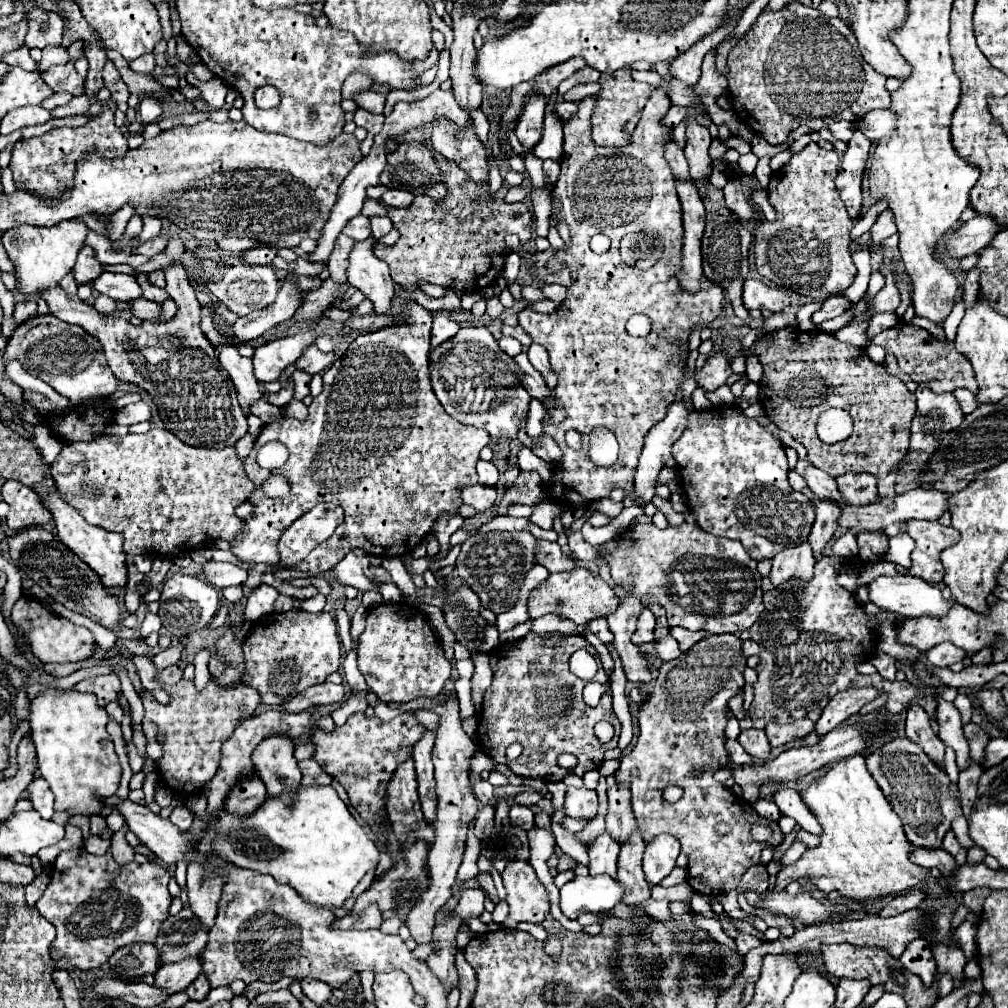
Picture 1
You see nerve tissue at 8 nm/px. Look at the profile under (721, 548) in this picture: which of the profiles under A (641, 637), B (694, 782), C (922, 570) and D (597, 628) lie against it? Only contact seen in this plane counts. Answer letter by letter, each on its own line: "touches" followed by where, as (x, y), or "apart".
A: touches (635, 628)
B: touches (725, 633)
C: apart
D: touches (610, 630)

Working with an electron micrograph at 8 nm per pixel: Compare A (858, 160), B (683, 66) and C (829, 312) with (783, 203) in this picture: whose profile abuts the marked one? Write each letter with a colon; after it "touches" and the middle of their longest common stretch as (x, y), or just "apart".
A: touches (839, 195)
B: apart
C: touches (833, 295)

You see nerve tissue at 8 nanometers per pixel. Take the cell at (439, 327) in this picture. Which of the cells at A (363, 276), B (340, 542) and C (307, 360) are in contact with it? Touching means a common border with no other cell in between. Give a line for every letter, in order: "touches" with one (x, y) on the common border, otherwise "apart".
A: apart
B: touches (430, 333)
C: apart

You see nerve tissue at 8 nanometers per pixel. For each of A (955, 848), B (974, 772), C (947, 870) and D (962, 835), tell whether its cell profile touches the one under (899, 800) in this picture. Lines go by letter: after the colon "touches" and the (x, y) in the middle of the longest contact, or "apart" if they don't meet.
A: touches (943, 837)
B: touches (959, 799)
C: touches (927, 849)
D: touches (953, 819)

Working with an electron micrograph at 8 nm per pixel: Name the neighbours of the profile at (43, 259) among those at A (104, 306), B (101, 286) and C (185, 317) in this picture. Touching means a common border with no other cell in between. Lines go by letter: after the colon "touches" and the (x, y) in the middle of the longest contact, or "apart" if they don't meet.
A: apart
B: apart
C: touches (48, 288)

